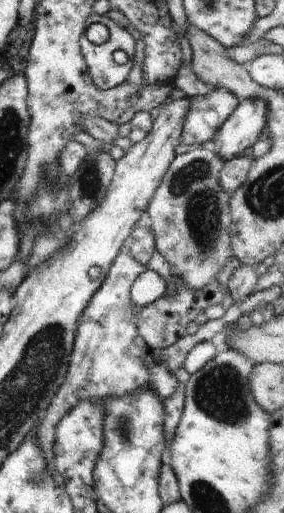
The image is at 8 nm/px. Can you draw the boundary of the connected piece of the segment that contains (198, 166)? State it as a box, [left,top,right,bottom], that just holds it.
[146,148,235,292]

